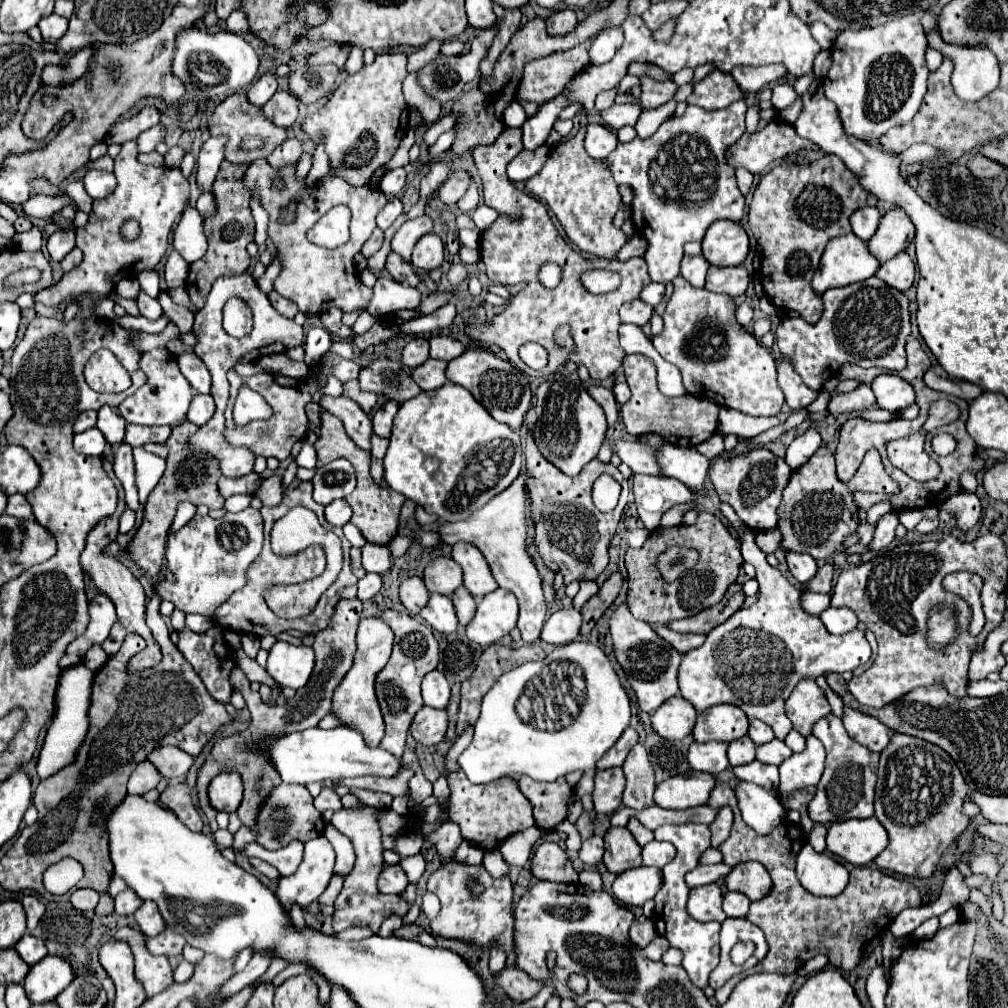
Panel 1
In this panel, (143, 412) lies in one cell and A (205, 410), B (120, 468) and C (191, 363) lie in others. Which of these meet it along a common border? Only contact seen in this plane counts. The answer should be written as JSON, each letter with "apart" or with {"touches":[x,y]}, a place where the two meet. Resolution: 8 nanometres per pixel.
{"A":{"touches":[189,406]},"B":"apart","C":{"touches":[184,376]}}

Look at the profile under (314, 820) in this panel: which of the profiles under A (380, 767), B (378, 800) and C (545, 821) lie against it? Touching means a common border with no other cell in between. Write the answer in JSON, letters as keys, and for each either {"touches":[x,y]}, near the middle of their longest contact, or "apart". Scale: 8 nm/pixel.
{"A":{"touches":[294,783]},"B":"apart","C":"apart"}

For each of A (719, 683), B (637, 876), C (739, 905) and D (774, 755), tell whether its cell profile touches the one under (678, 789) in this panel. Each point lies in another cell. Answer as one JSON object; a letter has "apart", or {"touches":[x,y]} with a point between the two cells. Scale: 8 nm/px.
{"A":"apart","B":"apart","C":"apart","D":"apart"}

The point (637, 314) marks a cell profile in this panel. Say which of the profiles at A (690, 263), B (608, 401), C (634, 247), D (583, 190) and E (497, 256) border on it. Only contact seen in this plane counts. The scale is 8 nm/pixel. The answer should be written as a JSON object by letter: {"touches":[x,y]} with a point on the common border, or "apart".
{"A":"apart","B":"apart","C":"apart","D":"apart","E":{"touches":[622,305]}}

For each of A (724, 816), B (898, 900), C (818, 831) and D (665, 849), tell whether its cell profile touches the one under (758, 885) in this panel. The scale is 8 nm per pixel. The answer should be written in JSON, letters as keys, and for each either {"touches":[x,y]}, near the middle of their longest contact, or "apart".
{"A":"apart","B":{"touches":[764,868]},"C":"apart","D":"apart"}

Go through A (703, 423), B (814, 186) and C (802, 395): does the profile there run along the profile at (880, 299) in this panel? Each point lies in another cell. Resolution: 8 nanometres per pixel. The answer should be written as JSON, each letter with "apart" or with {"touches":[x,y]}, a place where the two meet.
{"A":"apart","B":{"touches":[820,315]},"C":{"touches":[798,375]}}

